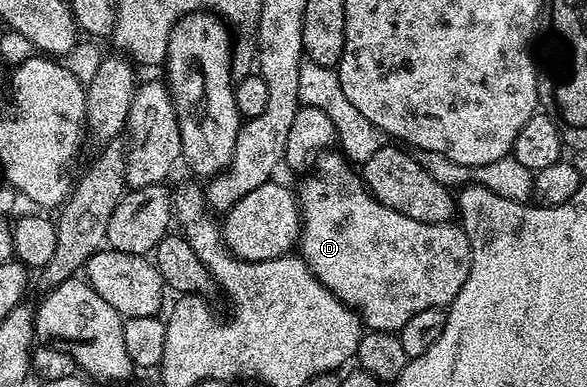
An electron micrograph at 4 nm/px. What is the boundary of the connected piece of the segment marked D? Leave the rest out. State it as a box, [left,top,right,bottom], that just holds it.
[296,153,470,333]

